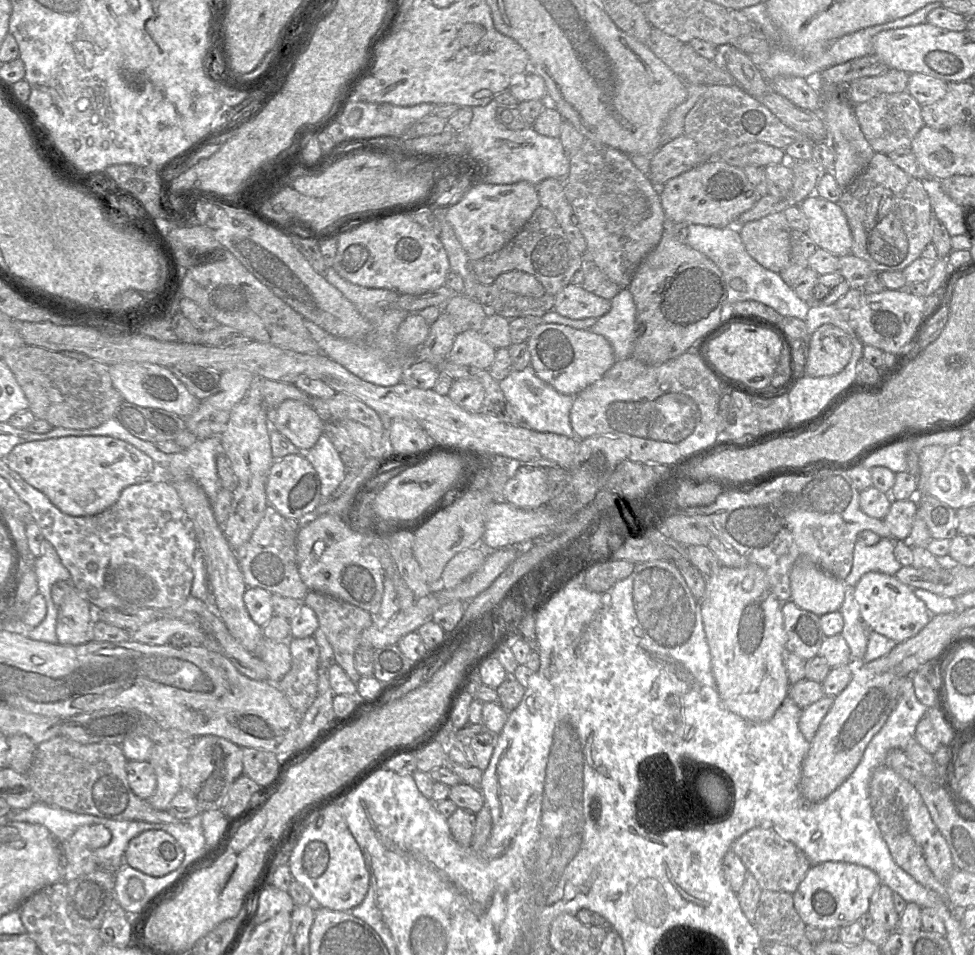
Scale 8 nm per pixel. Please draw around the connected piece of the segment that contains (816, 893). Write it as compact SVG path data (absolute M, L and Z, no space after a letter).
M826 861L810 867L792 894L794 907L808 926L821 930L841 928L856 922L868 912L880 884L878 875L867 867L847 862Z

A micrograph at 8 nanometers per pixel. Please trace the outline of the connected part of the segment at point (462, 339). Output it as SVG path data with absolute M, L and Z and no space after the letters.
M477 330L456 335L448 359L457 364L488 370L495 358L494 348Z

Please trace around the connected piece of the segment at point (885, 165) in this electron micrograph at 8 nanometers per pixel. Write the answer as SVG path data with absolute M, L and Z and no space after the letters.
M874 153L865 169L843 189L838 205L843 210L851 230L851 255L865 260L874 272L903 271L921 257L924 248L931 243L933 213L921 180L904 172L885 154Z

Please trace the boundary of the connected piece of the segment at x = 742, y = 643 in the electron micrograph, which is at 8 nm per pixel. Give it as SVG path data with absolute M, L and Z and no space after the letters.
M749 563L743 568L722 566L718 573L706 577L706 589L699 601L706 640L711 655L711 670L723 706L752 722L765 722L773 717L788 696L790 682L783 662L787 636L781 602L771 590L765 572Z

